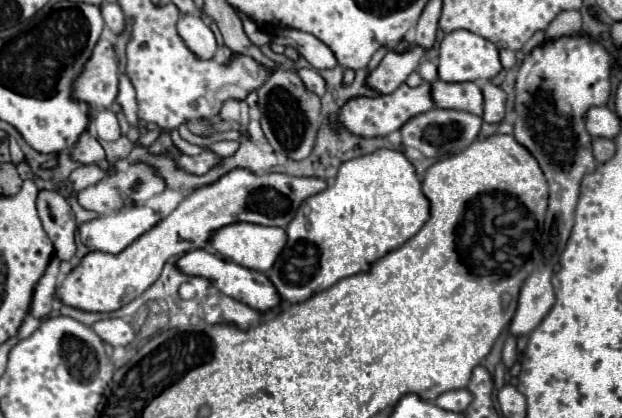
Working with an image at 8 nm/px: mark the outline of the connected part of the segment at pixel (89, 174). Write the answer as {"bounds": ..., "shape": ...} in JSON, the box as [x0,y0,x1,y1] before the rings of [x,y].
{"bounds":[70,165,108,193],"shape":[[[82,165],[82,167],[72,171],[70,183],[72,183],[72,189],[78,193],[78,191],[102,181],[106,175],[108,173],[102,167],[98,167],[98,165]]]}

